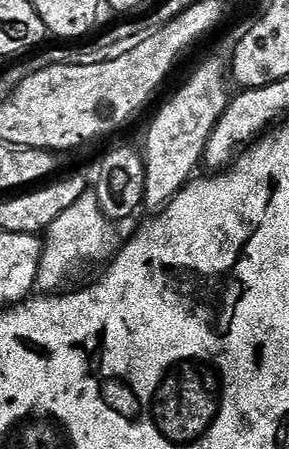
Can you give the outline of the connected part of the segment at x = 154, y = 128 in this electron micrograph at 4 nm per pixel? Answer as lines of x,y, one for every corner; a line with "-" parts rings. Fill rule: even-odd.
219,58
205,61
173,93
173,98
158,111
149,125
149,134
143,144
145,159
144,208
161,211
169,200
190,181
194,180
202,164
205,148
211,139
211,131
219,123
223,111
231,100
231,81
227,76
227,65

